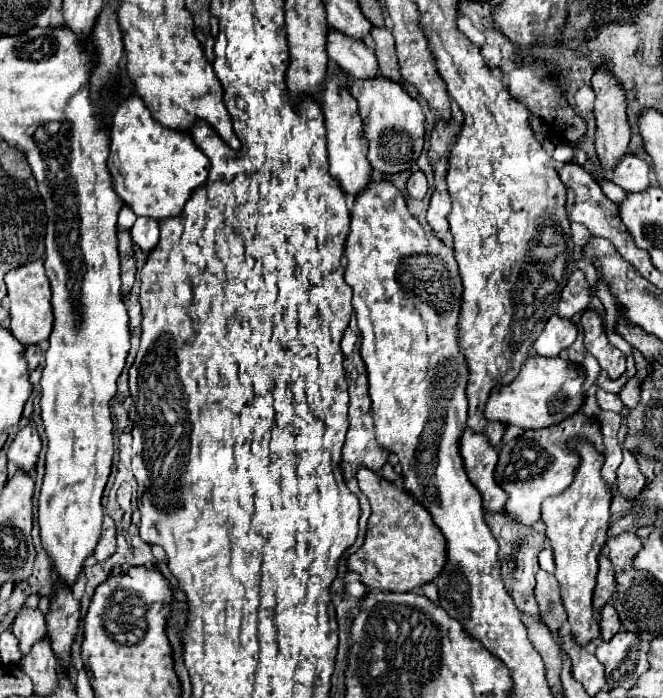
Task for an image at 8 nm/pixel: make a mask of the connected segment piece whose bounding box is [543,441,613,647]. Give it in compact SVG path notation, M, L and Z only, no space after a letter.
M577 441L573 445L577 447L577 453L581 455L581 465L577 469L575 481L561 495L545 499L543 523L547 525L545 533L553 547L555 577L561 587L561 599L567 611L571 635L573 639L577 639L577 643L585 647L587 643L591 643L595 637L601 635L599 623L593 617L591 599L593 599L595 577L597 577L597 555L607 541L609 503L613 495L601 477L601 465L605 461L603 455L597 455L597 451L585 441Z

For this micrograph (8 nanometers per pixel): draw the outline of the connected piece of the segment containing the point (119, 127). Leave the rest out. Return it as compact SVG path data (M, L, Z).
M127 95L117 103L115 113L111 115L109 139L111 145L107 167L113 175L115 193L129 205L135 215L153 217L137 217L135 225L131 227L133 243L137 243L143 251L151 251L159 241L159 223L155 219L181 213L183 205L191 197L191 191L205 185L209 159L193 143L189 133L181 133L157 123L139 95Z

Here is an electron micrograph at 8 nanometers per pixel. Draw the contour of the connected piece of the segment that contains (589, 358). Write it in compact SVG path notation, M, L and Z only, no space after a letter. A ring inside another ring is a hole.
M585 353L585 367L583 369L585 369L585 389L589 389L591 385L595 385L595 379L601 371L597 359L591 353Z

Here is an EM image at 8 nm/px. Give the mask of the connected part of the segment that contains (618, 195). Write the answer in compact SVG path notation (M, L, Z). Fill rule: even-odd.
M597 179L597 181L599 181L599 185L601 185L601 189L603 189L603 193L605 193L611 201L621 203L627 197L627 193L621 187L613 185L611 181L603 181L603 179Z

